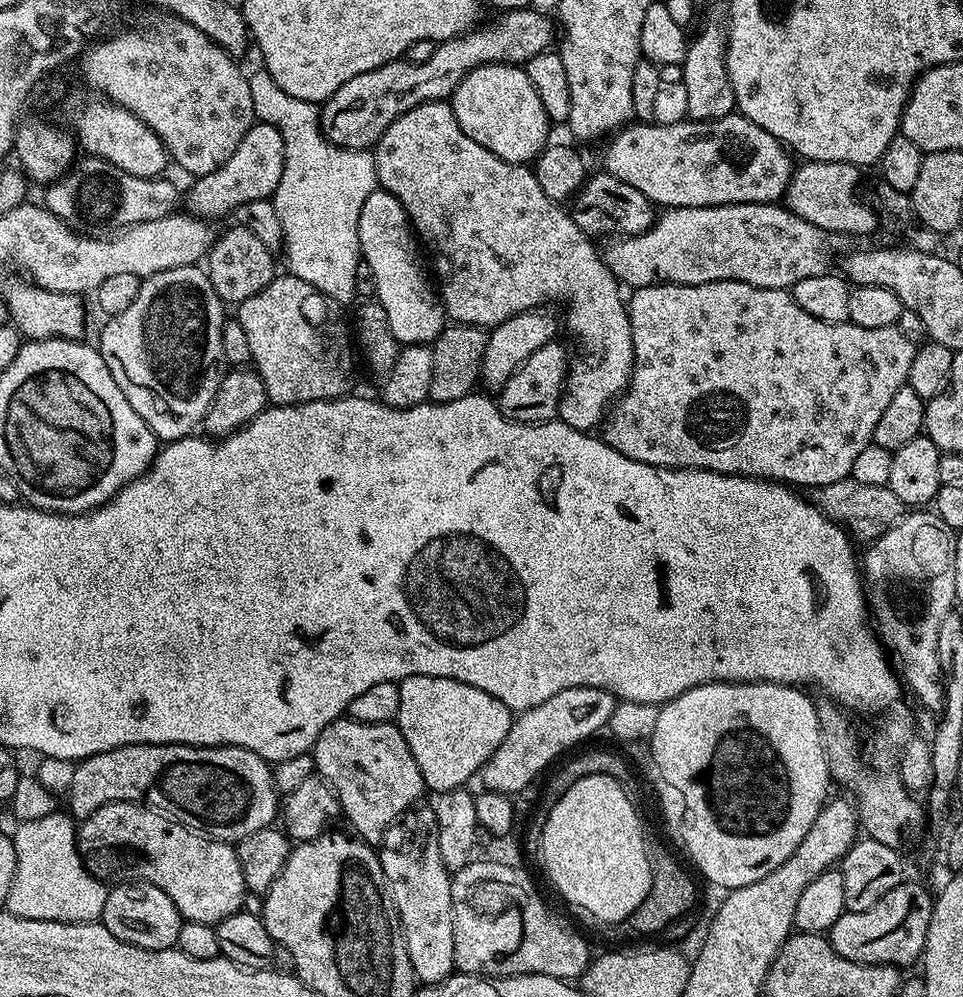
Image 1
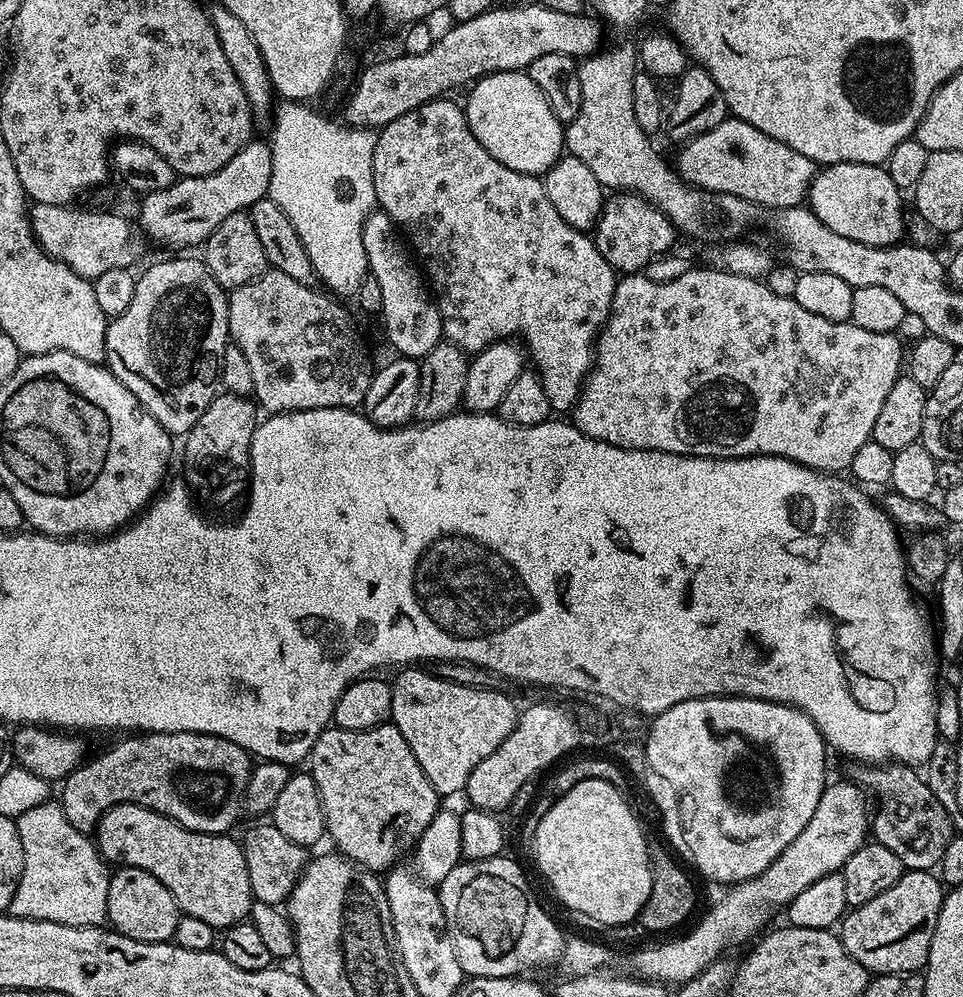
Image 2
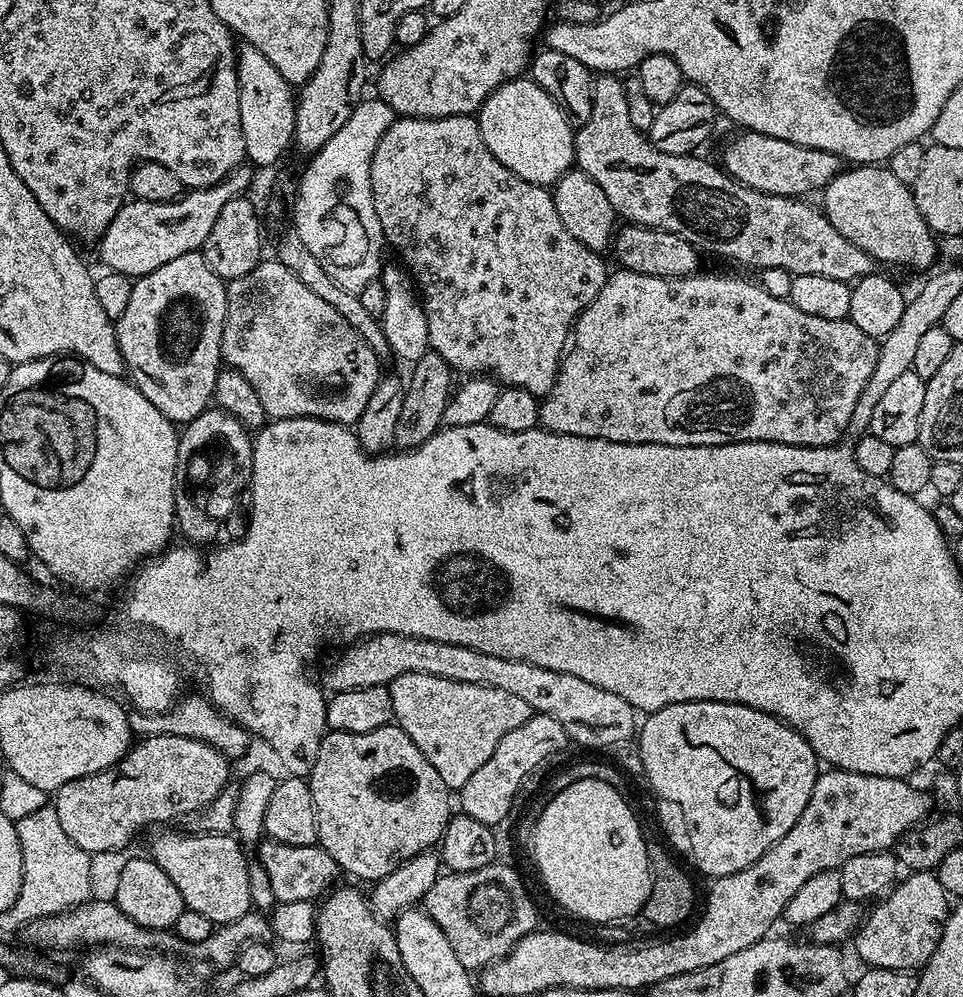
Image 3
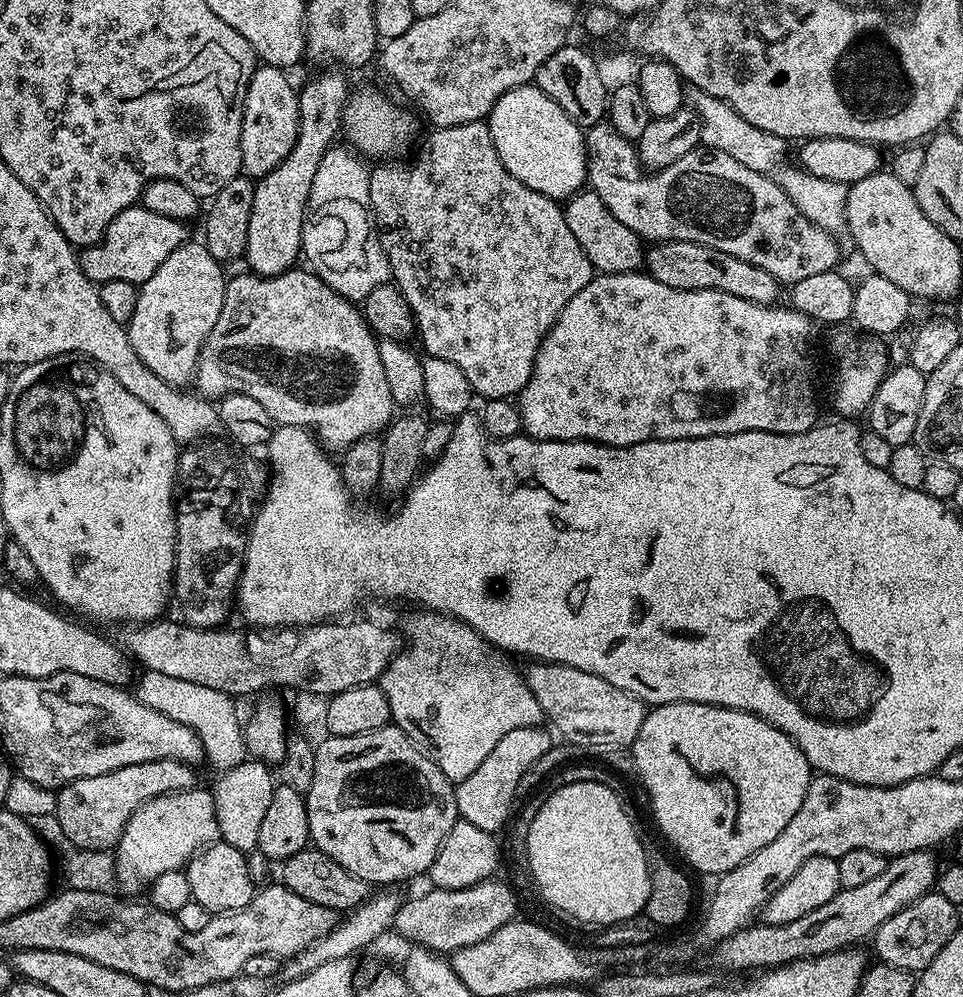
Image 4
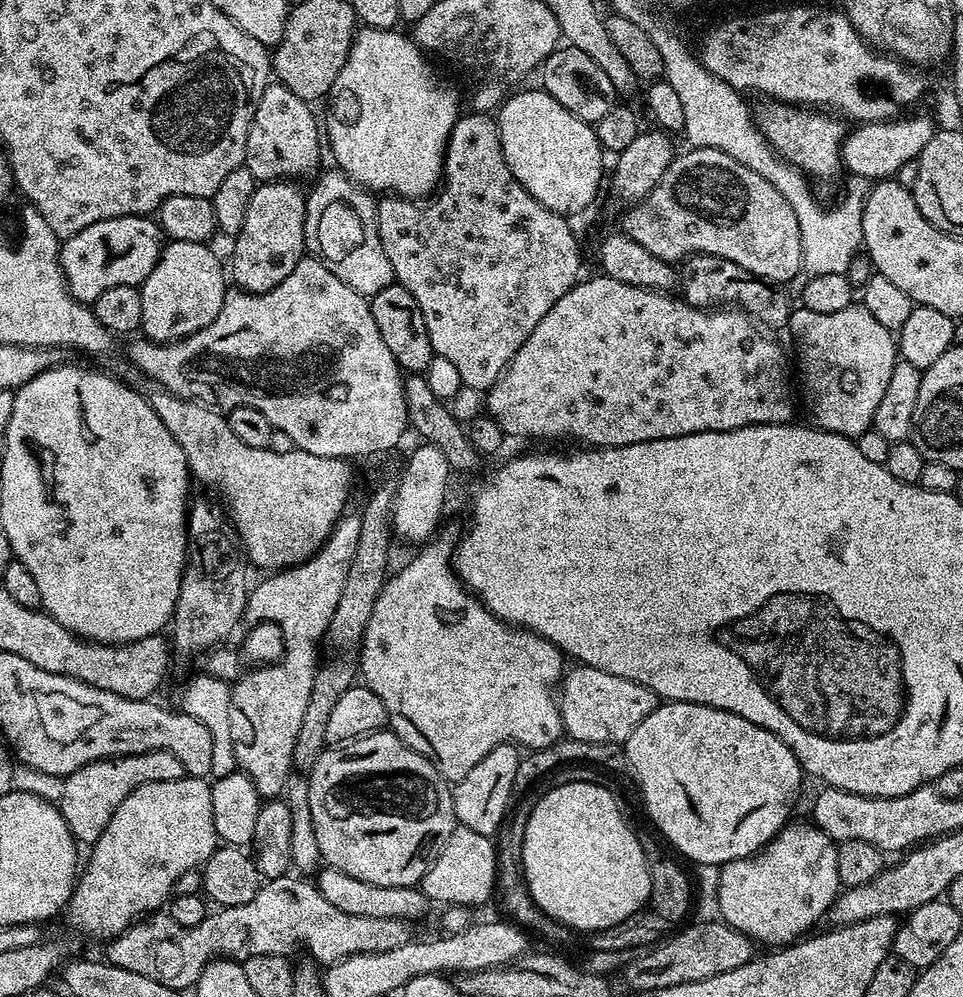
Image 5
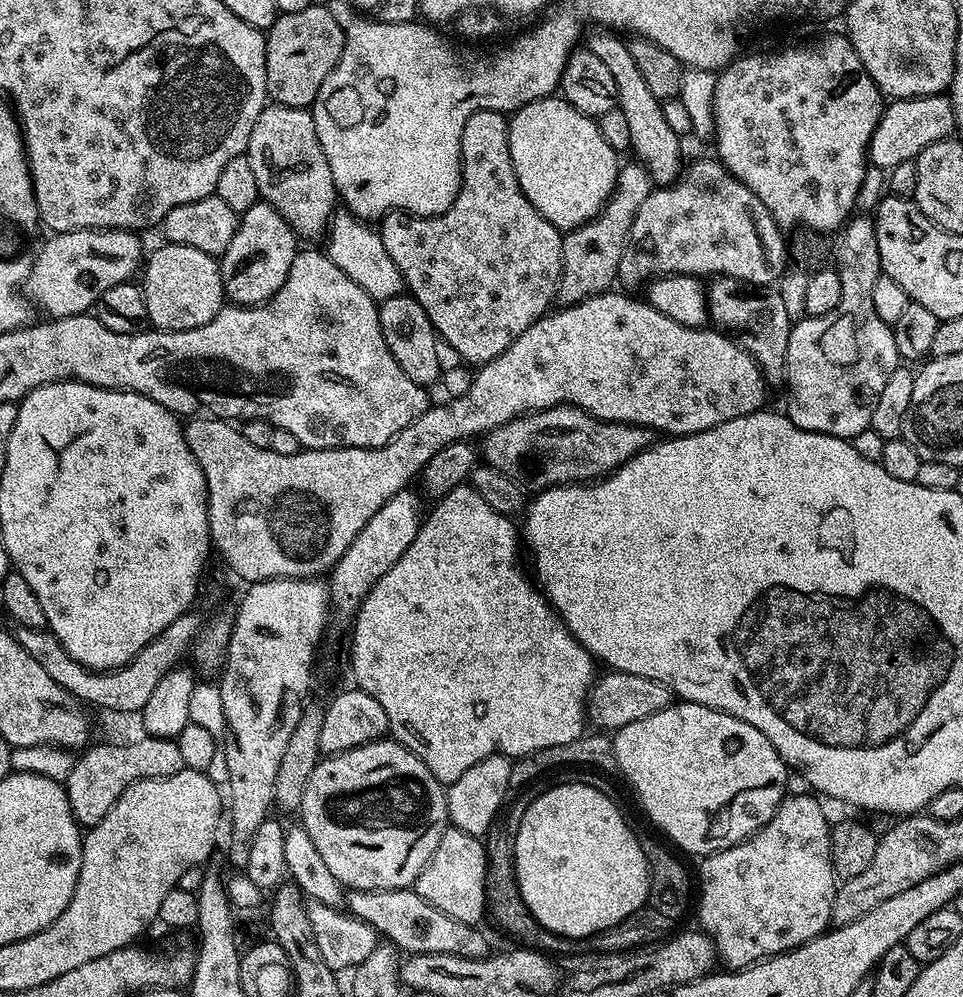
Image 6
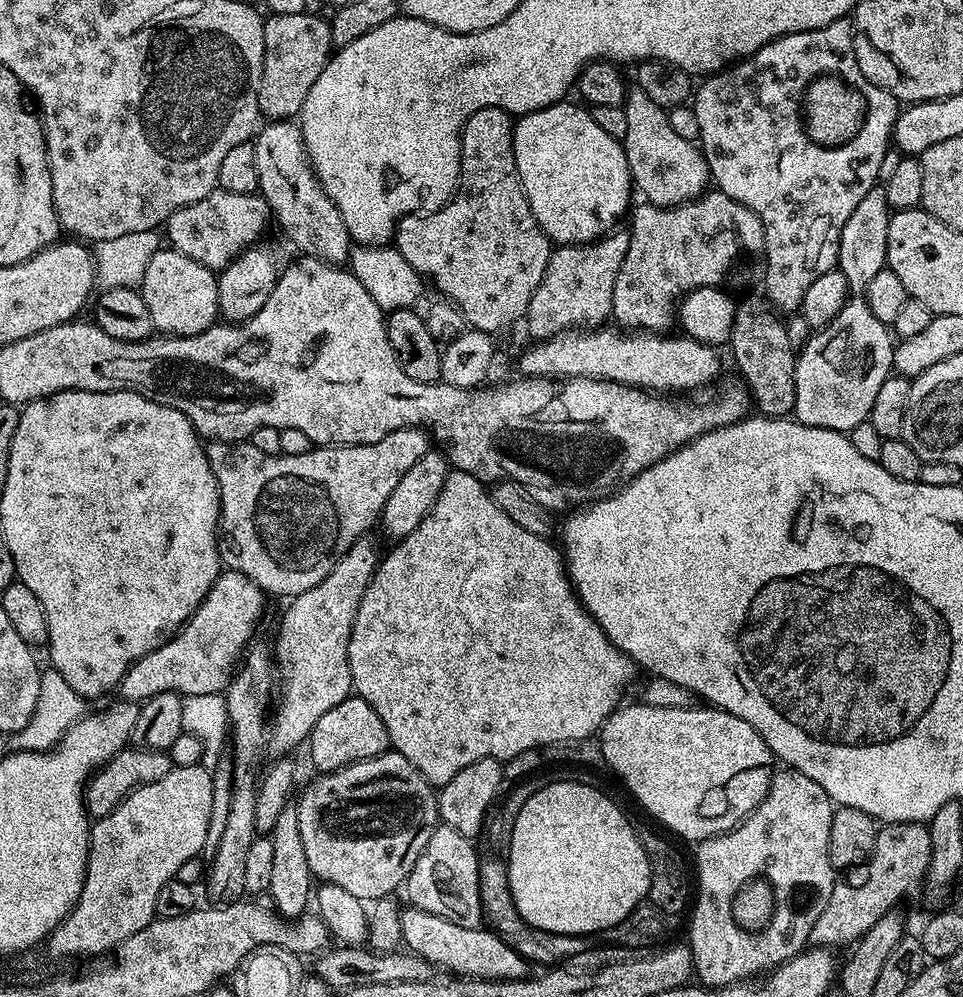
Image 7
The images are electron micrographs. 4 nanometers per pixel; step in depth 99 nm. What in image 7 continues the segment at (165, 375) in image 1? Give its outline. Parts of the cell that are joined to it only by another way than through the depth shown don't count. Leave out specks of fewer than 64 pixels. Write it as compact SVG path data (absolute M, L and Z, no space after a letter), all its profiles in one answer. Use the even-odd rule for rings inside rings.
M158 250L146 266L138 291L150 310L152 327L170 336L193 336L217 323L220 307L213 269L203 268L175 250Z

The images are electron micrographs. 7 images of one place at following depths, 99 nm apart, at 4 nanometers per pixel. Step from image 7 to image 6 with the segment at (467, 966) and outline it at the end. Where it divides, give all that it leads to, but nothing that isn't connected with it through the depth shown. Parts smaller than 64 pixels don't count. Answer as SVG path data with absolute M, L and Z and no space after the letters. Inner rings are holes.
M412 888L394 890L351 889L346 896L346 908L351 915L368 923L387 943L396 945L404 954L454 954L462 958L482 958L489 955L488 940L479 927L458 922L450 914L442 914L438 906L430 906Z

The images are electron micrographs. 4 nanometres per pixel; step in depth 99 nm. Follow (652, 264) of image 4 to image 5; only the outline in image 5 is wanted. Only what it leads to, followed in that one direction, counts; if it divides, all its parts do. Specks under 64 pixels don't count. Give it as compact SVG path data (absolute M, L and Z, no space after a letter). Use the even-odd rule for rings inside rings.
M700 252L697 256L689 256L678 268L678 288L682 293L685 304L692 304L695 308L708 308L708 296L716 300L733 300L735 307L741 312L747 312L757 324L765 329L783 329L788 323L788 317L794 311L794 304L788 301L783 287L763 280L760 276L750 274L750 270L742 270L738 262L730 262L721 256Z

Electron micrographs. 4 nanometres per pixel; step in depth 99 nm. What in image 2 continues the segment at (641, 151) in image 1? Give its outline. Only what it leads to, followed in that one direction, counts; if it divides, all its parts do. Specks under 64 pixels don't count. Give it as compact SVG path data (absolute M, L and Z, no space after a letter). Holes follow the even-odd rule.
M735 118L724 120L714 126L714 130L706 130L683 141L679 148L674 167L686 183L706 192L734 194L761 209L801 207L818 171L818 165L806 158L806 154L790 150L790 146L778 142L778 138L762 134L758 126L750 126L750 122Z

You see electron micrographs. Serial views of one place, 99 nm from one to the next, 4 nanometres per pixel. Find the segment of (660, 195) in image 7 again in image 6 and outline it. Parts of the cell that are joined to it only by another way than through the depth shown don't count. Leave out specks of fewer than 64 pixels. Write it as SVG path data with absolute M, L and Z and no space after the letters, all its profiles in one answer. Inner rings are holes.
M612 30L589 31L586 36L586 47L609 68L614 78L614 86L618 86L616 107L622 110L623 116L627 119L632 143L631 155L636 155L633 157L647 170L653 185L671 186L682 171L682 163L680 164L682 137L674 134L674 130L670 130L663 103L654 98L654 94L650 94L646 81L642 79L642 70L638 70L638 62L634 62L634 54L630 54L627 43Z

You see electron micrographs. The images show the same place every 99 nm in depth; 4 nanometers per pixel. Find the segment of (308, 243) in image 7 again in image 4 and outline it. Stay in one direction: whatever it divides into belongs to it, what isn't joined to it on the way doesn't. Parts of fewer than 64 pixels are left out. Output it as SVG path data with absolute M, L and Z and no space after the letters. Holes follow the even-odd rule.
M261 65L248 82L244 96L242 146L243 173L260 179L283 162L297 141L300 121L300 101L297 89L293 88L283 69Z

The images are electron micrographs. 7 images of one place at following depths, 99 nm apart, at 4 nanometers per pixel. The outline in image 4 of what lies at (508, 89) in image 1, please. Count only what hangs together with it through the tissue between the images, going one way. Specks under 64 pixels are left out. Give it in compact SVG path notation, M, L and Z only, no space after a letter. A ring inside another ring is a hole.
M535 83L523 84L502 94L502 98L494 102L494 110L488 115L486 123L490 130L490 138L494 138L498 158L502 158L502 166L506 166L506 170L510 170L510 174L514 174L518 182L530 186L530 190L538 190L538 194L549 196L557 202L564 202L585 187L588 179L585 133L581 125L571 120L566 110L562 110L562 106L558 106L558 102L554 102L554 98L547 96Z

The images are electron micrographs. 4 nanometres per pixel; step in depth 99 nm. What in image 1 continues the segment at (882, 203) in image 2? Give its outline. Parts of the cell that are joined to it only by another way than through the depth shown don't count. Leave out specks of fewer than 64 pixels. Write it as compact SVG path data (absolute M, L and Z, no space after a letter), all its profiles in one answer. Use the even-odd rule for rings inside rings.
M809 160L801 163L793 171L792 180L786 193L788 211L818 226L824 232L835 234L841 232L844 236L864 236L867 232L877 231L878 221L871 203L860 201L856 187L860 184L861 169L855 164L842 162L818 162Z

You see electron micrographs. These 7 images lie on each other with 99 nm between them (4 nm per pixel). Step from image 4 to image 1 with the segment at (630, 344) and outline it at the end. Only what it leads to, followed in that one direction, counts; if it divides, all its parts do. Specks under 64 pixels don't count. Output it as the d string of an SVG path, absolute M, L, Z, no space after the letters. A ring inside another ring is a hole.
M733 280L706 282L702 286L658 282L637 288L631 295L627 297L626 303L634 342L632 377L628 380L626 391L613 403L602 425L602 438L610 447L618 450L618 454L655 468L697 468L727 476L755 476L809 490L825 488L830 482L849 479L858 454L862 454L862 450L866 450L866 446L872 443L874 426L878 426L878 418L882 418L886 405L894 399L894 394L898 394L900 388L907 385L910 362L914 362L917 350L911 338L899 332L901 329L896 326L867 328L851 322L827 324L818 318L810 318L810 314L806 314L806 310L794 302L791 291L783 288L759 288Z

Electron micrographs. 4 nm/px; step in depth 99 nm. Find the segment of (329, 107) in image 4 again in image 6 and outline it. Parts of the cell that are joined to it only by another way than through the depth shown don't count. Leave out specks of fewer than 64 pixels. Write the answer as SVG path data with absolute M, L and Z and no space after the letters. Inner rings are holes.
M257 202L240 216L240 225L236 227L230 246L226 246L224 255L219 257L220 273L224 295L236 306L259 306L266 303L286 282L290 266L298 251L296 231L282 218L272 204Z

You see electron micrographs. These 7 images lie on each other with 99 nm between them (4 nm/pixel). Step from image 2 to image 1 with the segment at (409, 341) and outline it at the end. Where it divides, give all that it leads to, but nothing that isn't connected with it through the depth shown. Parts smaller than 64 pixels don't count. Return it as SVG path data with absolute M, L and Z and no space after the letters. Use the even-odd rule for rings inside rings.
M377 190L366 198L362 214L358 214L358 242L363 263L374 270L375 299L386 310L391 333L398 344L431 345L446 327L446 313L433 285L432 288L428 285L417 237L402 202L394 194Z

